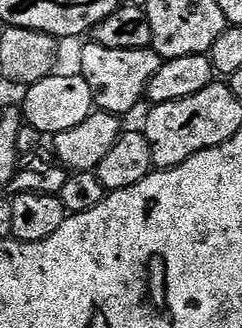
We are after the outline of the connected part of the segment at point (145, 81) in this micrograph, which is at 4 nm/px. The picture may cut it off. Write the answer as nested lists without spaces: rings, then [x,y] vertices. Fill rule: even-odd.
[[[86,41],[81,50],[79,73],[91,87],[93,105],[100,113],[126,116],[145,98],[145,90],[151,84],[151,76],[159,72],[163,59],[152,48],[148,50],[124,50],[103,48],[103,44]]]

